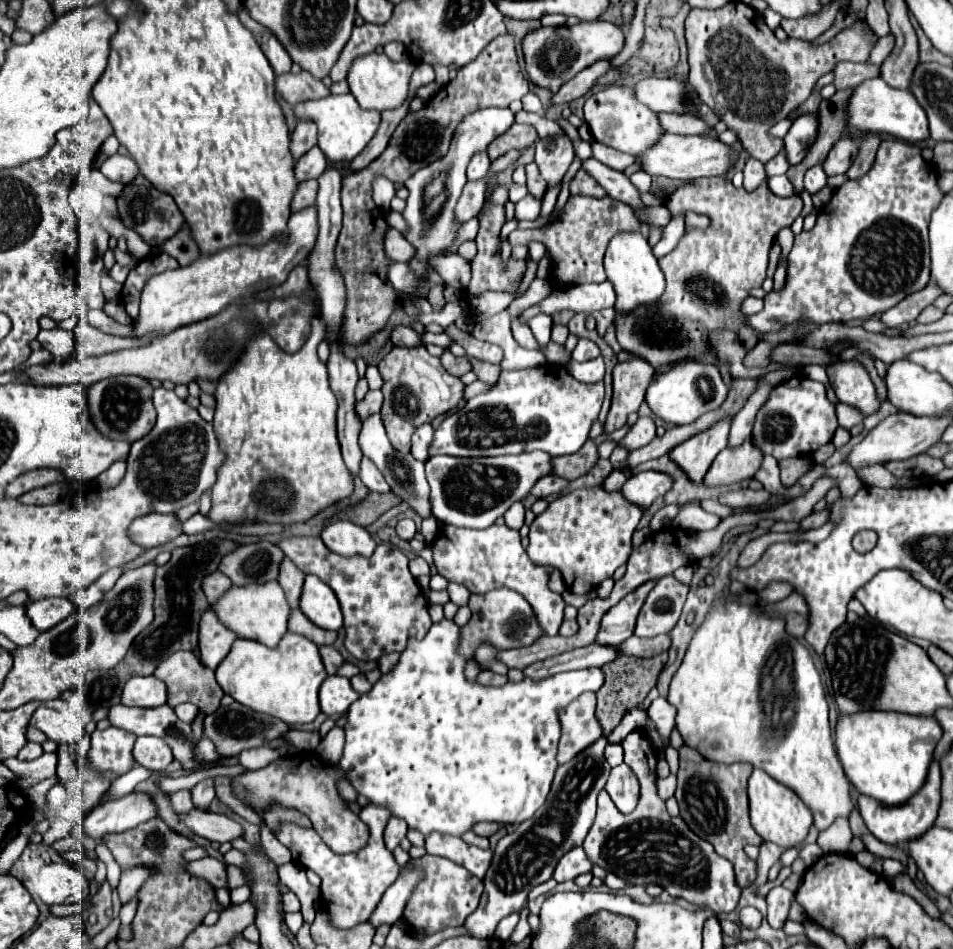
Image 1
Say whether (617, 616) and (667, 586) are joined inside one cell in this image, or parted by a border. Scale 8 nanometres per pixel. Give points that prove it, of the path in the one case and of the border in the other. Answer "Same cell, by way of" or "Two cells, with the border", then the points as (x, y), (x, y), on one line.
Two cells, with the border (634, 634), (640, 609), (648, 593), (652, 590), (653, 584)

